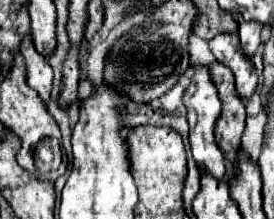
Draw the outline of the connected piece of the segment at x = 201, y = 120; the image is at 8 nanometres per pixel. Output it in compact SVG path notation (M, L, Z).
M193 65L195 68L195 76L191 80L191 86L189 90L185 92L185 106L187 106L187 118L189 118L189 142L191 142L191 152L193 152L193 158L195 162L205 168L205 172L209 172L215 180L223 180L225 178L225 158L223 158L223 152L219 150L217 142L215 142L215 136L213 136L213 128L215 128L215 122L221 114L221 102L217 98L217 90L211 82L211 76L209 76L209 68L207 66Z

